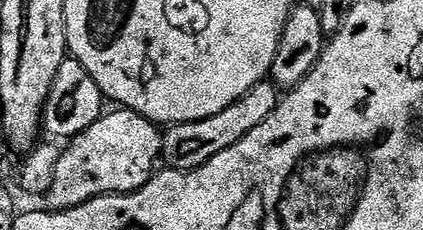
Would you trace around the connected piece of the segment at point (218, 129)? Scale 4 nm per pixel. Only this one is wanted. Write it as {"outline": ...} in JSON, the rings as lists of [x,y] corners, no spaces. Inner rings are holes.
{"outline":[[[265,80],[259,82],[254,88],[250,88],[250,92],[246,92],[246,96],[242,96],[234,104],[230,104],[230,108],[226,108],[214,116],[197,122],[178,122],[169,125],[163,131],[163,161],[173,170],[196,170],[202,164],[214,160],[214,156],[218,156],[218,152],[226,152],[226,148],[238,144],[238,140],[242,140],[250,132],[254,132],[254,128],[261,126],[275,112],[281,97],[281,91],[276,83]]]}

